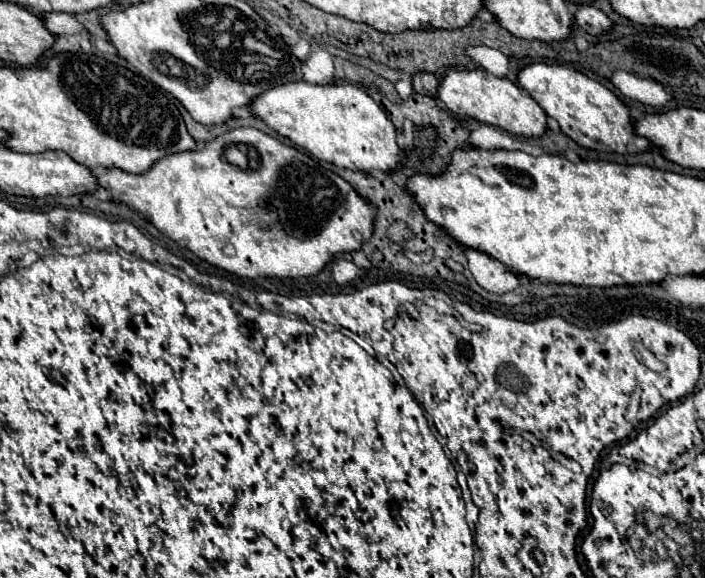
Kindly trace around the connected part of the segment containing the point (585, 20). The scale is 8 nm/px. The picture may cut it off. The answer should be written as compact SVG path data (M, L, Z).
M579 5L575 11L575 23L589 35L601 35L613 27L613 21L593 5Z

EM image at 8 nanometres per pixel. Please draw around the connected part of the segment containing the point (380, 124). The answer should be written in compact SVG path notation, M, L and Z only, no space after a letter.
M307 81L283 83L253 97L247 109L275 133L287 137L319 161L355 171L381 173L391 171L401 161L401 149L395 141L397 129L385 111L355 85L311 85Z

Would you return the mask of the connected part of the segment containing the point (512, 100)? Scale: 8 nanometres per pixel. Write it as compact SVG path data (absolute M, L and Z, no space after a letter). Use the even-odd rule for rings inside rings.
M449 69L445 73L445 77L441 79L437 97L447 105L447 109L451 113L455 113L459 117L477 119L481 123L509 131L513 135L541 137L547 131L547 115L535 99L531 99L515 83L501 79L501 77L493 77L483 69L473 69L473 71Z

